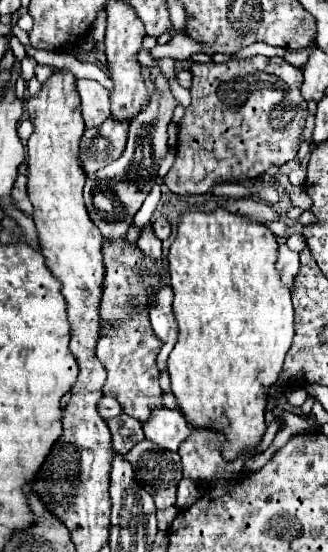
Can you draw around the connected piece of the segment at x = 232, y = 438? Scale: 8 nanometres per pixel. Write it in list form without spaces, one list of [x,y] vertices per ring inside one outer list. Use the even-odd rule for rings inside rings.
[[[190,208],[182,212],[176,238],[168,250],[170,284],[174,290],[172,310],[178,324],[178,342],[168,356],[172,394],[192,428],[208,428],[212,422],[226,436],[226,460],[236,460],[244,448],[254,448],[262,440],[268,390],[278,380],[294,338],[294,306],[290,290],[282,286],[276,270],[276,250],[276,236],[266,224],[226,208],[210,212]]]

